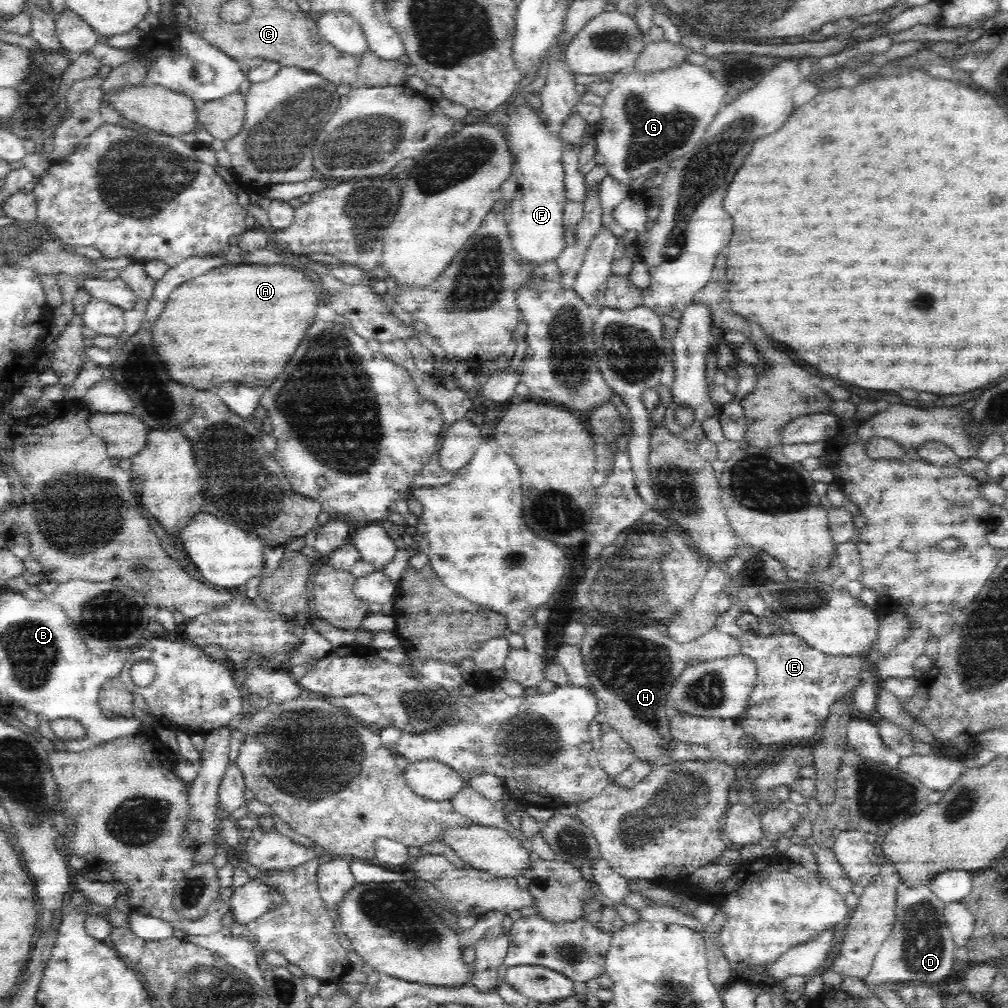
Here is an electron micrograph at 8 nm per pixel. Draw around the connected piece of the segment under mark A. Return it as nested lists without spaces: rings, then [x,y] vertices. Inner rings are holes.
[[[286,262],[284,264],[270,264],[270,266],[266,266],[266,264],[224,264],[223,266],[220,266],[219,268],[214,268],[213,270],[210,270],[209,272],[204,273],[202,276],[197,276],[196,278],[193,278],[192,280],[189,280],[188,282],[182,283],[172,294],[170,295],[170,298],[168,299],[168,302],[166,303],[166,306],[164,307],[164,310],[159,314],[158,318],[155,320],[156,326],[154,326],[154,341],[153,345],[156,346],[156,350],[158,350],[158,356],[160,356],[160,360],[166,364],[166,370],[168,370],[168,374],[176,380],[176,382],[182,382],[182,384],[190,384],[190,386],[194,386],[196,390],[208,390],[208,388],[212,388],[212,386],[220,386],[220,384],[224,384],[224,382],[238,382],[238,384],[244,384],[244,386],[270,386],[272,384],[272,380],[276,380],[276,376],[280,376],[282,372],[284,372],[284,368],[286,368],[286,364],[290,362],[290,358],[292,358],[292,354],[296,352],[296,348],[300,346],[300,342],[302,342],[302,338],[306,336],[306,330],[314,324],[317,320],[316,315],[316,306],[319,306],[321,304],[320,302],[320,296],[322,292],[319,290],[319,281],[316,280],[310,280],[310,276],[306,276],[306,274],[302,274],[298,268],[294,268],[294,266],[290,266],[289,263]],[[224,296],[232,296],[232,300],[228,300],[228,302],[222,302],[222,298]]]

